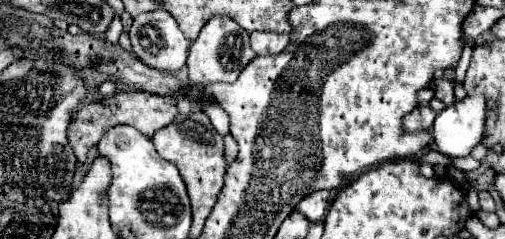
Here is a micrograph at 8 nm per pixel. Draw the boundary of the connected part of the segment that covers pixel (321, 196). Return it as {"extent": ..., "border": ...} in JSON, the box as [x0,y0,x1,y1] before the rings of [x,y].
{"extent":[297,191,329,223],"border":[[[323,191],[307,195],[307,197],[297,205],[297,209],[299,209],[311,223],[321,221],[321,219],[325,217],[325,213],[327,213],[327,207],[329,207],[329,193],[323,193]]]}

